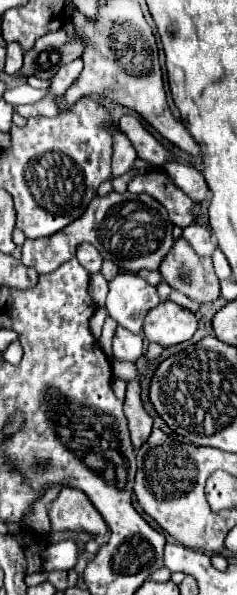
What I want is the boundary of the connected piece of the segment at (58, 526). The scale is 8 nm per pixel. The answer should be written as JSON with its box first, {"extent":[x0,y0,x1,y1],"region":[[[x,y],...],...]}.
{"extent":[50,487,108,535],"region":[[[64,487],[58,499],[52,503],[50,521],[54,531],[74,531],[104,535],[108,525],[102,521],[102,515],[96,511],[88,495],[74,487]]]}

